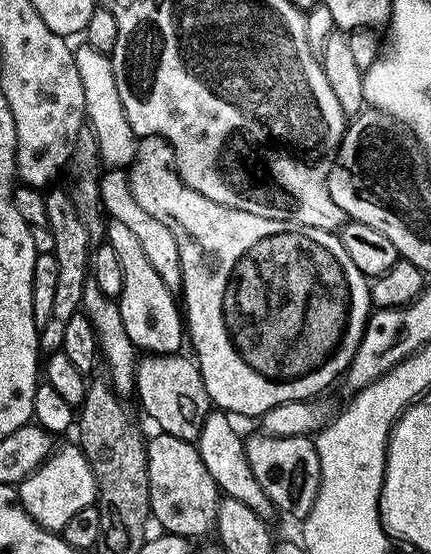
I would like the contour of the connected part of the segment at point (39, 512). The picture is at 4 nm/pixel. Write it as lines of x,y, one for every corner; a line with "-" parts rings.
78,443
56,447
50,456
17,484
17,499
33,519
48,530
61,530
73,514
96,503
93,472

